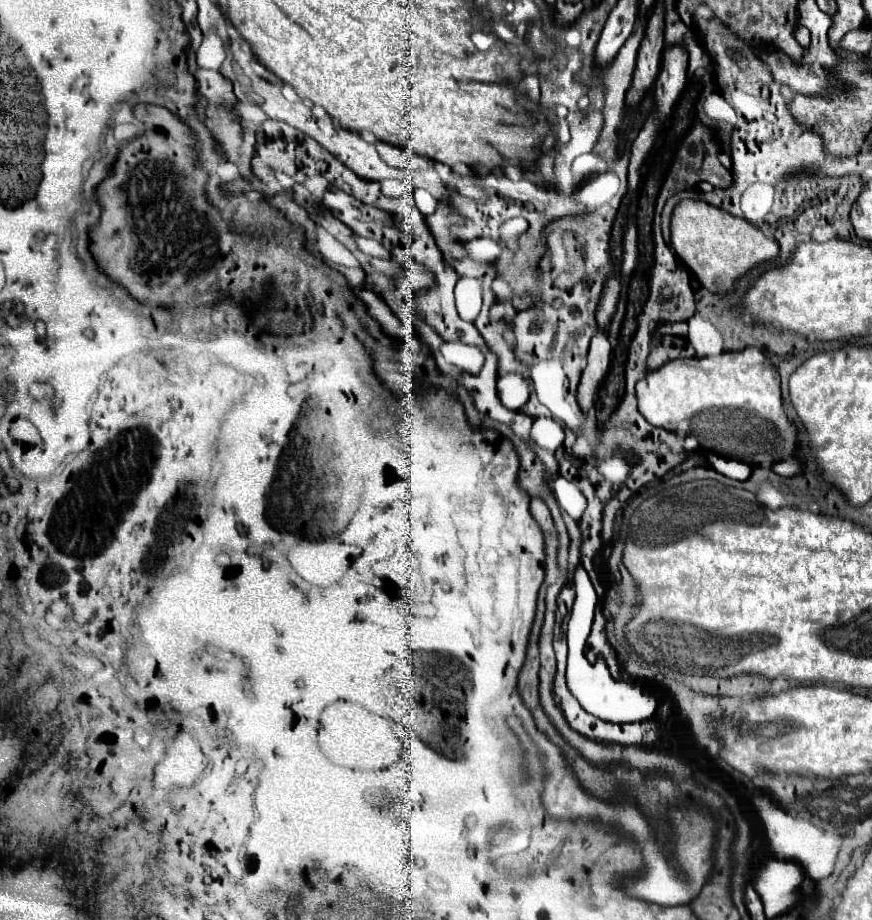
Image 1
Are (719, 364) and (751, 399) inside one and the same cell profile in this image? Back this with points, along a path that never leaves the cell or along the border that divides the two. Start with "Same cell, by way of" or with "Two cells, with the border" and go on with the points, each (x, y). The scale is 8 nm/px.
Same cell, by way of (742, 392), (753, 398)

